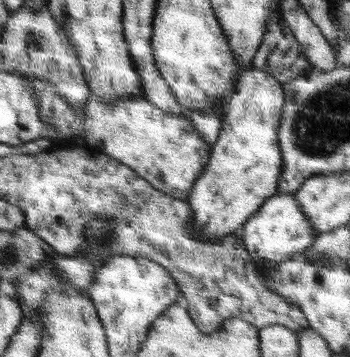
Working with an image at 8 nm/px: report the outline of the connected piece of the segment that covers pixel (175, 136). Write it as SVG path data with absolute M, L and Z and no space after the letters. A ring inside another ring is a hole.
M20 75L22 78L26 79L27 85L31 85L33 87L33 96L38 104L39 116L40 119L47 123L47 125L51 125L51 127L55 127L57 131L60 131L60 134L64 136L63 139L74 139L76 137L84 139L89 147L100 147L102 145L103 152L106 155L112 156L112 159L117 159L120 163L131 167L140 177L148 180L148 183L152 184L152 187L155 187L158 191L163 191L166 195L172 196L176 199L186 200L190 195L192 186L194 182L200 177L200 174L204 173L203 169L206 164L209 163L209 157L211 152L211 146L207 145L203 138L200 138L200 134L196 132L196 128L192 125L191 122L191 113L192 110L189 108L184 108L182 106L182 110L180 113L168 113L167 111L162 111L159 107L152 105L147 99L144 99L143 96L132 96L131 98L122 98L117 102L105 102L103 99L100 99L94 92L90 91L88 94L86 103L83 105L83 113L79 112L76 108L73 108L61 95L57 94L56 88L46 80L41 80L40 78L29 79L24 77L24 75Z

